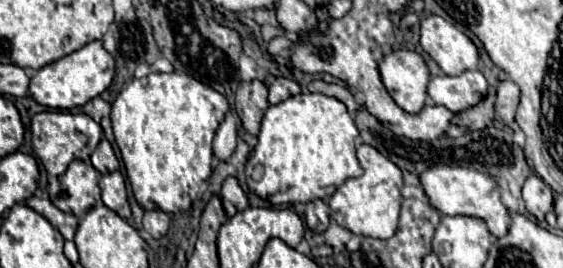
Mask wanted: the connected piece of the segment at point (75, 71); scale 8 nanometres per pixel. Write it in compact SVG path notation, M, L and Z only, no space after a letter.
M93 41L79 51L45 65L31 77L31 97L51 109L73 109L81 107L93 97L101 95L115 77L115 57L103 47L103 41Z

